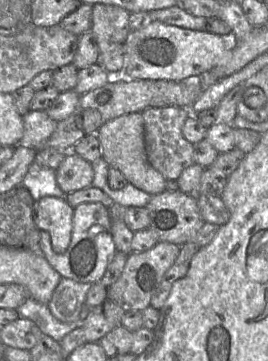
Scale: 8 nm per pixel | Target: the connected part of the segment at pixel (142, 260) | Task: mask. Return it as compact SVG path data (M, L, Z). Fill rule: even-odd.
M160 241L144 252L131 253L127 257L120 277L107 287L107 299L119 305L125 312L143 311L150 306L152 296L158 289L167 270L173 265L180 252L180 246Z

